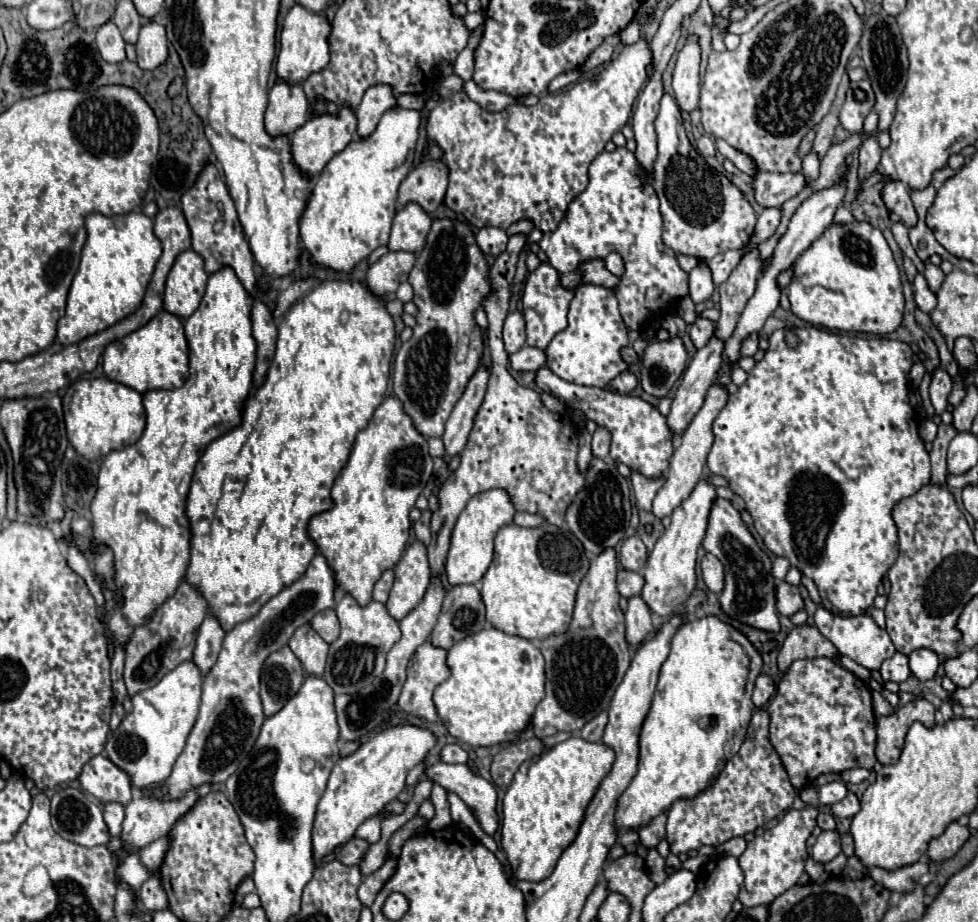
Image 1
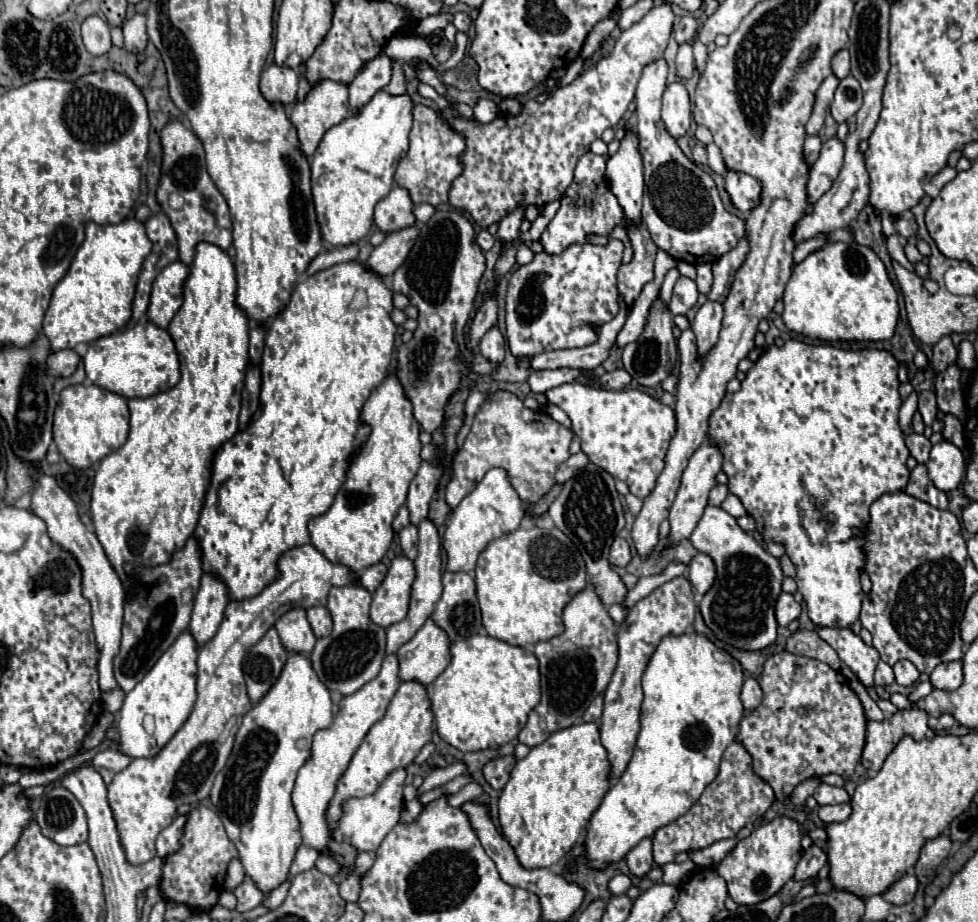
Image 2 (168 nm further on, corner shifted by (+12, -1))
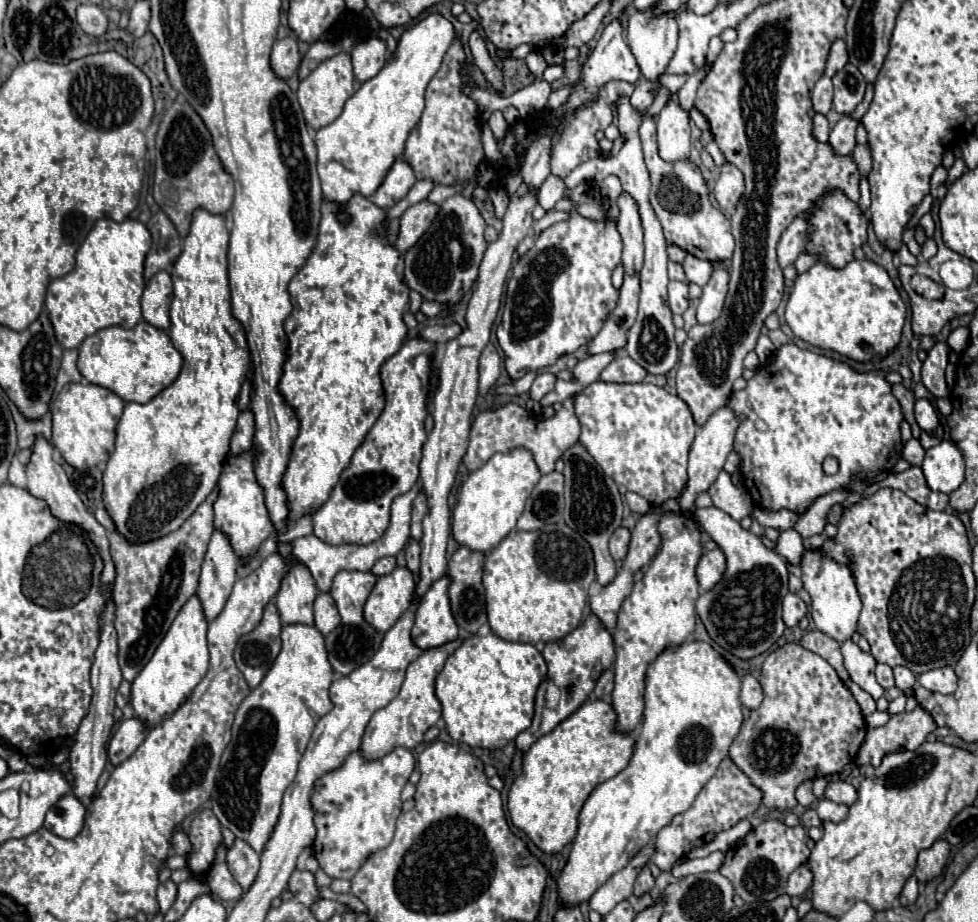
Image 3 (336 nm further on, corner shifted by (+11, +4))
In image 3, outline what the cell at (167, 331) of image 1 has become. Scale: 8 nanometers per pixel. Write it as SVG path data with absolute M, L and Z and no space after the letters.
M140 320L128 330L112 326L88 336L80 346L78 370L88 382L112 390L124 402L144 404L176 380L182 370L182 354L174 348L170 336L164 330Z

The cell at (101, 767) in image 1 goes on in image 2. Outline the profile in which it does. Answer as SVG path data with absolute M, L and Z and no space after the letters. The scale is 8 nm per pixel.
M115 745L115 747L109 747L109 749L99 751L99 753L93 757L91 763L95 765L95 769L99 769L103 781L109 785L109 783L113 781L115 773L119 773L121 769L125 769L125 767L131 763L131 757L125 755L125 753L121 753L121 751L117 749L117 745Z

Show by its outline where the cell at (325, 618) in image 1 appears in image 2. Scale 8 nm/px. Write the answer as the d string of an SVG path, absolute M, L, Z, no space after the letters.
M311 607L307 609L307 619L313 627L313 633L315 637L327 637L333 629L333 621L331 621L331 615L329 615L329 609L327 607Z

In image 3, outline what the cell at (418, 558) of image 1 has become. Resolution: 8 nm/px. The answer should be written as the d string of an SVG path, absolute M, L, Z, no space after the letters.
M396 566L390 574L380 576L364 604L364 618L378 632L390 630L396 620L410 608L414 594L414 576L406 566Z

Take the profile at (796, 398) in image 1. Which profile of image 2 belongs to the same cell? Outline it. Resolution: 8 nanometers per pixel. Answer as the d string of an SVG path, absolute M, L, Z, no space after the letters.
M785 341L781 347L771 345L765 349L765 353L747 371L741 389L737 393L727 393L719 409L715 409L709 419L709 439L715 441L723 453L723 471L729 477L729 491L741 499L747 513L757 521L757 529L761 531L767 543L779 541L787 547L787 555L797 569L795 581L799 593L807 603L809 619L819 627L851 627L859 619L861 601L863 601L863 591L859 583L859 569L863 567L861 545L863 545L863 529L869 517L869 507L877 497L885 493L903 491L903 485L907 485L909 469L905 461L909 459L909 451L905 447L905 435L899 429L899 421L897 421L901 407L897 369L899 369L897 359L887 351L877 351L877 349L845 351L835 345L807 345L801 341Z

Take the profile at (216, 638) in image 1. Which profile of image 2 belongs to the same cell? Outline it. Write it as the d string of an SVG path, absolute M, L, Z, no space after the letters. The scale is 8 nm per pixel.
M203 573L189 623L189 631L193 633L199 645L203 645L203 641L209 641L217 633L219 621L223 621L223 609L227 607L227 601L227 585L217 575Z

